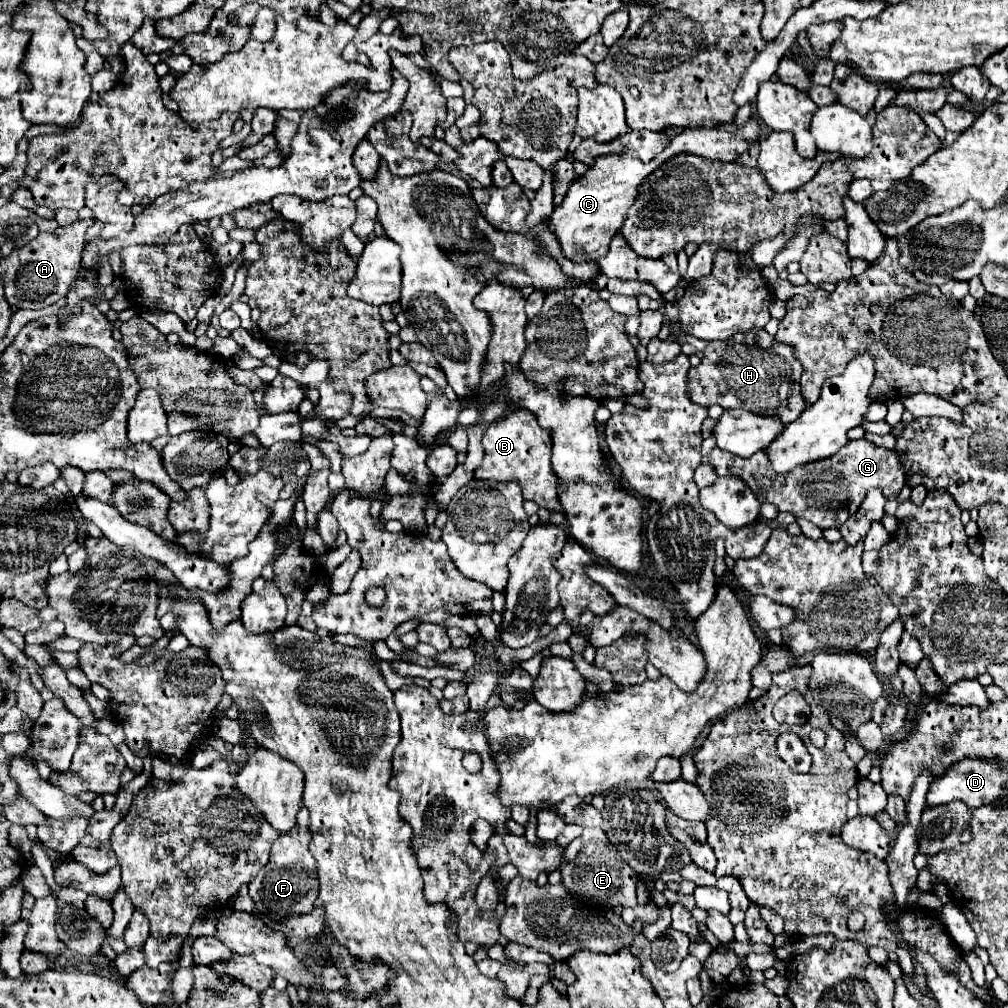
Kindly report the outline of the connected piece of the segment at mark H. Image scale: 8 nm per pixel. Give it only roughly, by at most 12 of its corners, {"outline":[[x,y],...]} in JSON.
{"outline":[[752,328],[708,342],[690,400],[776,414],[806,408],[790,346]]}

